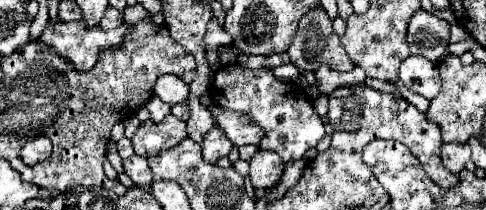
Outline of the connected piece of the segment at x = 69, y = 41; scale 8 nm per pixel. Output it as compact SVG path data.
M84 20L78 22L58 22L54 28L46 26L40 42L48 44L54 52L60 52L66 60L70 60L76 70L88 72L100 58L100 52L106 48L120 48L124 44L124 36L132 30L132 24L122 24L116 30L102 30L100 26L86 26Z

